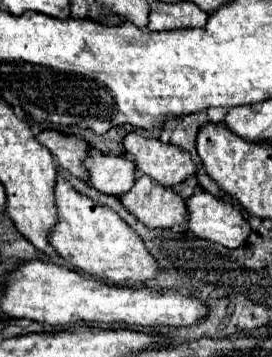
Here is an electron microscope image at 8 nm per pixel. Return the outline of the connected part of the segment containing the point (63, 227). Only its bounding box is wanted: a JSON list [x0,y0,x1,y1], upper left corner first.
[48,174,156,284]

